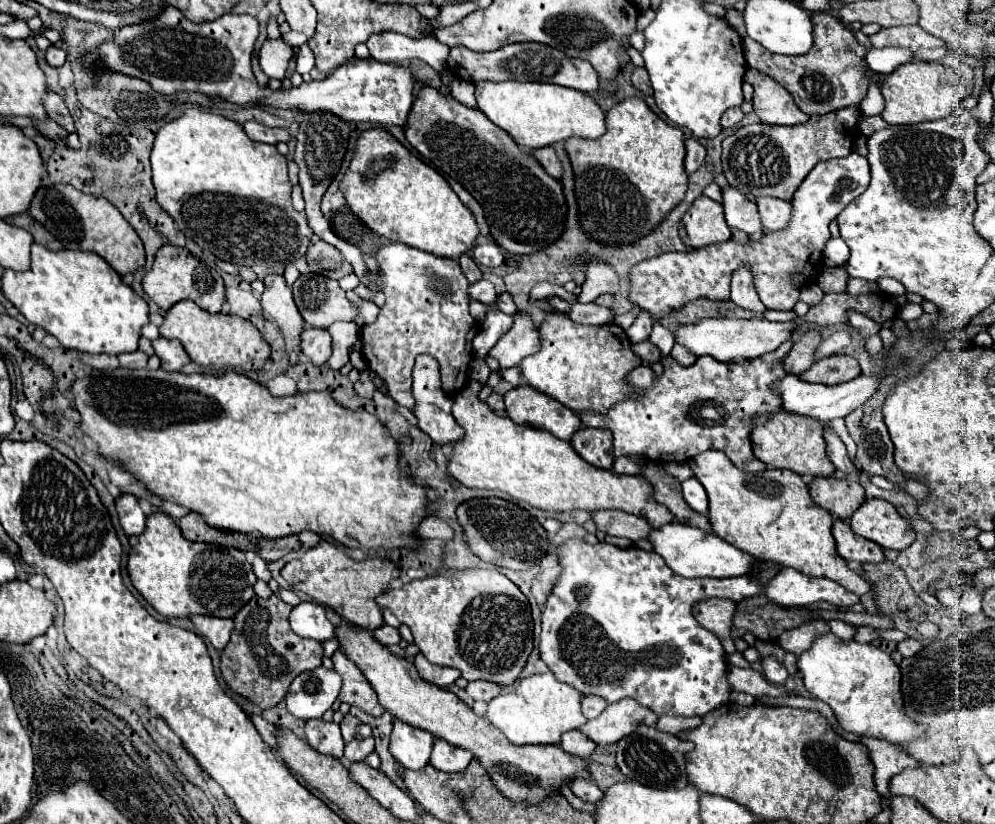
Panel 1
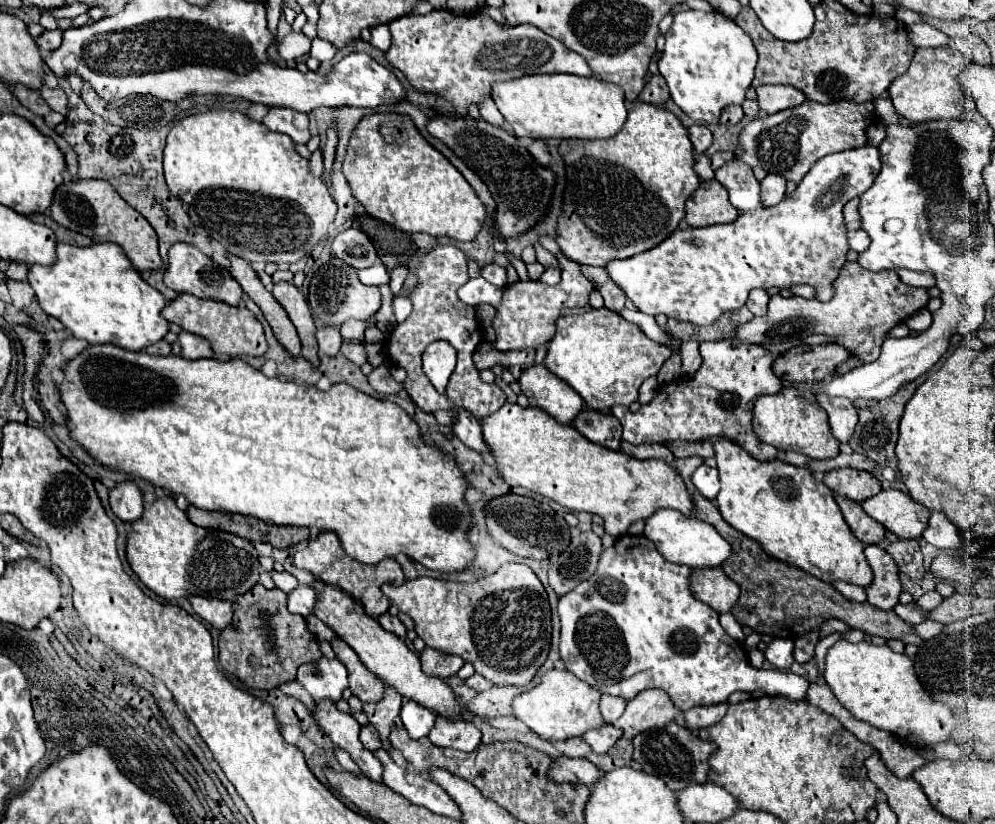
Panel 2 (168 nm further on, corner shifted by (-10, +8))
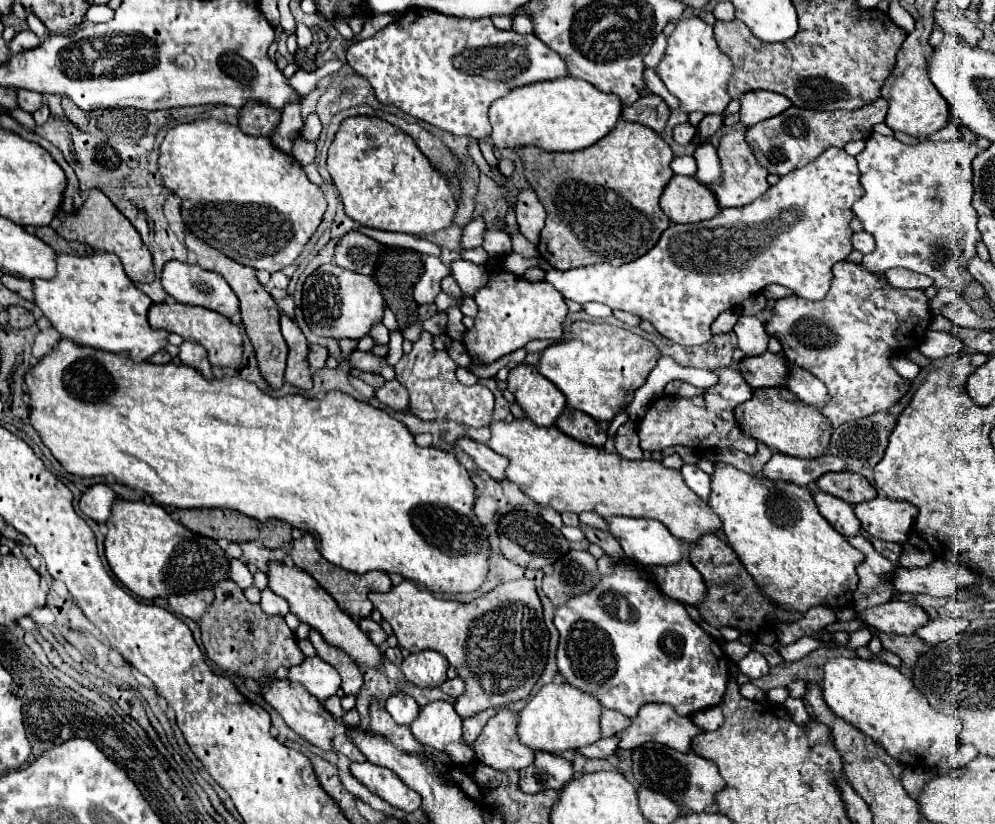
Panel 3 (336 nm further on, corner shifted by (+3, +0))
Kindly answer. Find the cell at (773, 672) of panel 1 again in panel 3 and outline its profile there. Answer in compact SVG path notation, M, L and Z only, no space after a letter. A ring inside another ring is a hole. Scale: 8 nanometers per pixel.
M752 650L752 652L748 652L746 658L742 658L742 660L738 662L738 670L740 670L742 674L746 674L750 680L754 680L754 678L766 676L768 670L770 670L770 666L768 666L766 658L764 658L760 652Z

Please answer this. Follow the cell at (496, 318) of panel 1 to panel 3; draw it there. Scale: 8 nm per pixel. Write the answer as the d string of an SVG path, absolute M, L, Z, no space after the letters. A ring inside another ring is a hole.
M440 292L438 296L436 296L436 300L434 300L434 304L436 304L436 308L438 308L438 312L446 312L450 306L462 306L462 296L452 296L452 294L446 294L446 292Z

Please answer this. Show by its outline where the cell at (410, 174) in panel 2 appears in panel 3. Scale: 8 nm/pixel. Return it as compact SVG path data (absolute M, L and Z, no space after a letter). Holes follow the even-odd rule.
M376 116L346 118L340 124L334 142L330 144L326 164L332 182L340 192L346 214L368 228L420 236L420 234L434 234L438 230L444 230L454 222L458 204L452 196L450 182L430 164L430 160L418 150L418 146L408 134L404 134L400 128L388 124L382 118Z

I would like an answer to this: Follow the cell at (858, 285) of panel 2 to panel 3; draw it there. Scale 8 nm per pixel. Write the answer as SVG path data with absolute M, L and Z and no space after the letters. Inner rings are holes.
M846 260L834 264L832 272L834 272L832 284L822 302L800 300L798 296L776 300L770 318L766 322L766 334L782 342L782 352L790 362L812 372L818 380L826 384L828 394L832 396L832 404L828 404L828 412L824 412L824 416L830 420L832 428L838 428L844 422L858 420L880 410L888 410L910 390L910 382L892 372L888 358L892 356L892 352L918 348L918 344L924 340L924 334L932 318L928 312L928 298L924 290L896 290L886 282L884 276L864 272L860 264L852 264Z

